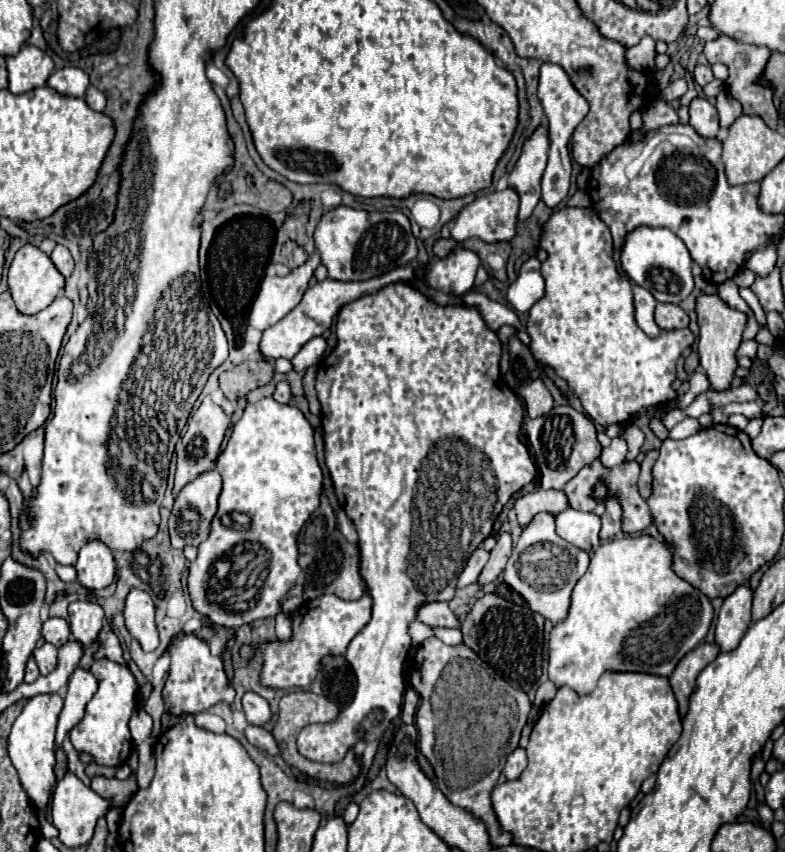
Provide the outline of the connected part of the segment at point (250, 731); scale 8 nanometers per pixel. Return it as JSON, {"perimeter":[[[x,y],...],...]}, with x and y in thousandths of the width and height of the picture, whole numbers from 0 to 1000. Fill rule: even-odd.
{"perimeter":[[[316,852],[316,854],[311,857],[311,862],[313,862],[313,866],[316,866],[318,873],[324,873],[326,878],[339,880],[344,887],[357,885],[357,878],[354,878],[349,864],[346,864],[339,854],[331,854],[331,852]]]}

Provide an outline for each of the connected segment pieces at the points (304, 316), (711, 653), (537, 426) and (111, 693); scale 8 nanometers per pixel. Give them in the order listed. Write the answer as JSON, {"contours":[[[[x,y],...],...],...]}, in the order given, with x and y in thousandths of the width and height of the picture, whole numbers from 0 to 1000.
{"contours":[[[[510,312],[510,315],[502,315],[502,317],[492,319],[492,322],[487,322],[487,324],[464,329],[464,331],[433,331],[433,329],[415,326],[413,331],[400,333],[397,338],[392,338],[387,343],[382,357],[372,366],[367,366],[357,378],[352,378],[349,383],[344,383],[344,385],[339,385],[334,390],[334,399],[331,399],[331,413],[334,413],[334,418],[339,423],[354,423],[354,420],[367,420],[369,423],[369,420],[375,420],[382,413],[382,408],[395,397],[408,394],[408,392],[413,392],[420,385],[423,373],[428,371],[428,366],[438,357],[443,357],[443,354],[448,354],[448,352],[454,352],[454,350],[459,350],[464,345],[482,343],[484,338],[489,338],[497,331],[510,331],[510,329],[520,331],[525,326],[527,326],[527,319],[522,317],[522,312]]],[[[892,756],[884,763],[879,763],[861,782],[861,786],[856,789],[854,805],[859,810],[859,817],[864,822],[866,829],[866,840],[874,838],[876,833],[876,819],[882,815],[887,793],[892,791],[892,786],[897,786],[897,782],[902,782],[902,777],[907,777],[907,772],[912,772],[912,768],[917,768],[915,756]]],[[[726,474],[706,477],[698,486],[688,491],[670,491],[668,495],[675,526],[680,528],[683,545],[688,552],[688,568],[693,575],[713,575],[724,563],[729,563],[739,549],[764,535],[767,523],[759,516],[757,495],[746,488],[734,484]]],[[[135,772],[122,775],[115,789],[125,798],[125,812],[110,829],[110,840],[99,852],[89,857],[89,869],[99,883],[110,883],[127,899],[155,899],[168,883],[168,864],[163,857],[166,838],[176,824],[176,803],[161,782],[140,777]]]]}

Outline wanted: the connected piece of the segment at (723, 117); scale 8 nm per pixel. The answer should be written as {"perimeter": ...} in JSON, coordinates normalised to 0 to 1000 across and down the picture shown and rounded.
{"perimeter":[[[920,106],[912,113],[912,127],[915,127],[915,134],[917,134],[917,150],[920,153],[925,153],[945,134],[943,120],[938,115],[932,115],[925,106]]]}

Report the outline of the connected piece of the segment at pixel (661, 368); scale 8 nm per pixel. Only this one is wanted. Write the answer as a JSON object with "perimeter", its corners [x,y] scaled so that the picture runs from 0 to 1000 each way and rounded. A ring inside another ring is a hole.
{"perimeter":[[[716,242],[690,265],[688,291],[698,296],[698,305],[690,310],[690,324],[696,329],[696,345],[675,364],[670,387],[678,397],[678,415],[683,423],[703,430],[716,441],[731,462],[739,467],[749,488],[764,500],[787,498],[803,493],[815,479],[825,479],[861,467],[856,448],[861,446],[861,425],[866,415],[884,404],[884,394],[876,385],[843,390],[838,397],[825,397],[808,376],[805,336],[797,324],[785,317],[785,308],[775,298],[777,270],[764,261],[754,244]]]}

